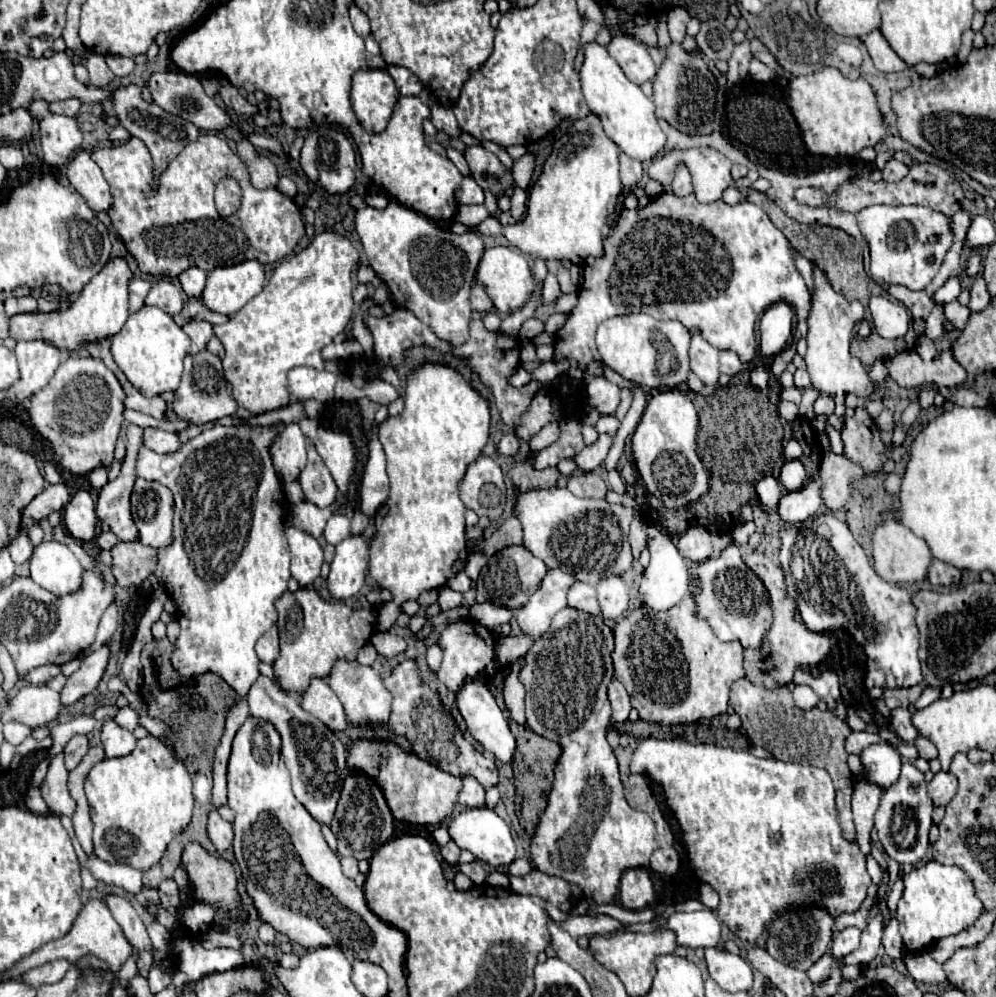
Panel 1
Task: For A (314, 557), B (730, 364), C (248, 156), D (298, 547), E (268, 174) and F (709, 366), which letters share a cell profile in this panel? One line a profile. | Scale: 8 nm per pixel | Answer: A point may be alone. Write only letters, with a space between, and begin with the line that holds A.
A D
B
C E
F

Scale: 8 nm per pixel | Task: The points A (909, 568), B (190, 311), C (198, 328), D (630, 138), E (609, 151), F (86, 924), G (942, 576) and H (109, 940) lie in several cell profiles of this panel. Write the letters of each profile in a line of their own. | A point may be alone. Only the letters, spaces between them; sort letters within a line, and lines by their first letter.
A
B
C
D
E
F H
G

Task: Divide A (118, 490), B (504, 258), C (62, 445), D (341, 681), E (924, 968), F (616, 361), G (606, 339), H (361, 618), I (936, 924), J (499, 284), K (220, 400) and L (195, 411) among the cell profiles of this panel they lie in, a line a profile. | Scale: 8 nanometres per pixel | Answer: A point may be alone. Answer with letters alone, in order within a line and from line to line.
A
B J
C
D
E
F G
H
I
K L

